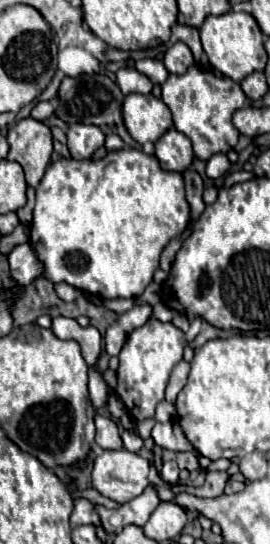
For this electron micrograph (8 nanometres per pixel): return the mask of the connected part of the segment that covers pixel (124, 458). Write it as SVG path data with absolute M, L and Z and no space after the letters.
M125 448L101 450L93 464L93 488L103 496L125 504L149 486L149 462Z

